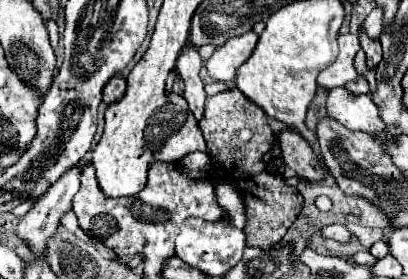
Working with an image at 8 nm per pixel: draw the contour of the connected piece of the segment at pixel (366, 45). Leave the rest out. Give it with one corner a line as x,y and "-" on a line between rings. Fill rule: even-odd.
360,32
360,42
362,42
362,50
366,52
366,66
368,68
376,68
382,60
382,46
380,40
370,40
366,36
366,32

